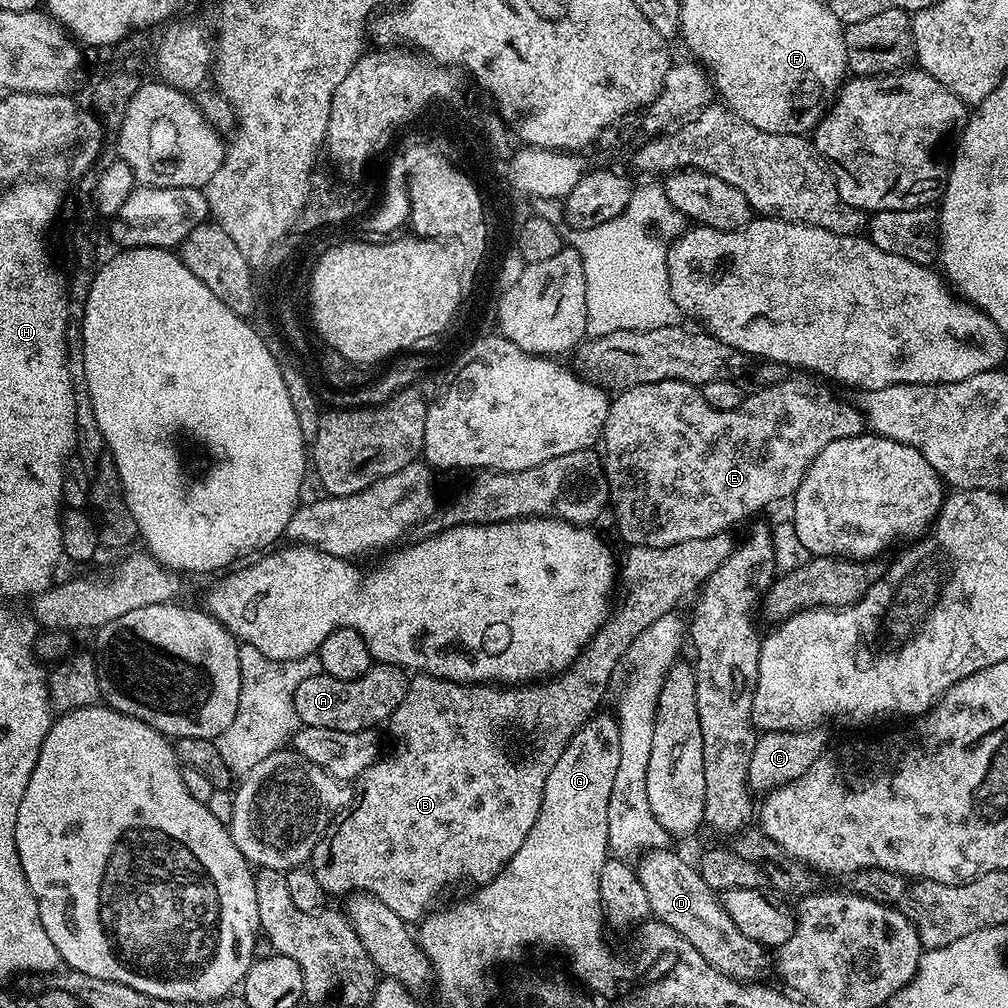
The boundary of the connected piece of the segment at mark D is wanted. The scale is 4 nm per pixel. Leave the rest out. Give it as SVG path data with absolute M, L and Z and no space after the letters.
M668 848L656 851L645 851L638 860L638 871L642 890L646 890L646 902L649 913L659 923L670 926L706 962L717 968L722 974L733 976L735 980L745 982L760 982L764 975L770 972L770 952L765 945L754 942L734 926L730 914L726 914L721 897L712 891L706 882L702 882L699 871L692 868L679 856Z

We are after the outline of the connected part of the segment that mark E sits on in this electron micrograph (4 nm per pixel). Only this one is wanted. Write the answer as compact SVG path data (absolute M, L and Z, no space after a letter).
M804 378L808 380L787 380L769 383L764 386L761 392L745 395L744 401L734 410L718 410L706 402L703 391L697 385L678 382L677 380L663 380L662 382L650 382L642 386L623 389L620 396L611 401L608 405L608 417L604 423L604 434L602 437L602 459L604 462L604 473L608 479L608 498L610 508L616 511L616 520L620 523L620 532L629 541L629 545L650 546L651 548L665 548L666 546L678 546L678 542L690 542L692 538L710 538L719 532L732 530L735 524L743 522L747 516L776 504L779 500L787 501L795 497L798 486L810 470L814 458L830 446L830 442L838 442L842 438L861 435L866 425L863 415L855 403L847 404L839 400L830 389L827 383L816 378Z

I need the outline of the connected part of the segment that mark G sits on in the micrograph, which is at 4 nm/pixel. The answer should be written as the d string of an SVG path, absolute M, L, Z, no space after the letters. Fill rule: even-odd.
M597 714L574 733L562 758L558 758L558 762L554 762L554 770L550 770L550 778L546 778L546 790L542 794L542 806L538 810L538 818L534 822L534 826L530 826L530 834L526 834L526 842L522 842L518 854L514 854L512 861L497 874L496 878L489 884L485 884L488 892L477 887L474 898L469 904L460 904L457 908L442 909L443 907L441 907L419 921L420 949L424 951L430 963L436 960L436 965L432 967L432 970L434 972L440 968L438 976L444 976L444 984L452 984L452 980L456 980L456 984L476 984L476 976L480 976L480 968L488 968L488 964L492 964L492 960L504 960L504 956L512 956L512 952L516 952L516 948L520 948L520 944L528 944L528 940L548 940L548 944L564 944L564 948L568 948L568 952L572 952L572 956L588 956L588 944L596 944L596 872L602 874L602 866L610 859L607 803L610 802L610 790L613 789L614 776L618 769L619 722L615 715ZM540 888L544 888L544 912L540 912L540 904L536 904L536 900L532 900L532 892L540 892Z

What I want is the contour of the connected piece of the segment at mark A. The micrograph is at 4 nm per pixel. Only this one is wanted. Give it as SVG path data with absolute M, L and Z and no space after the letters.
M383 662L373 663L362 678L339 680L323 674L314 678L306 678L302 686L294 694L294 706L304 726L322 726L326 730L342 730L343 732L366 732L375 729L375 724L391 721L394 710L406 698L406 690L410 676L397 664Z

